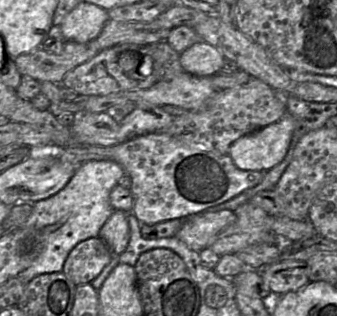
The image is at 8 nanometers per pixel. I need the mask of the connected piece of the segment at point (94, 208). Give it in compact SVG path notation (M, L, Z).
M86 161L77 166L72 178L60 191L33 203L33 211L21 227L36 230L41 249L35 261L17 277L28 282L41 274L61 272L66 258L77 244L99 237L100 229L115 211L110 203L110 193L123 173L124 169L114 161Z

